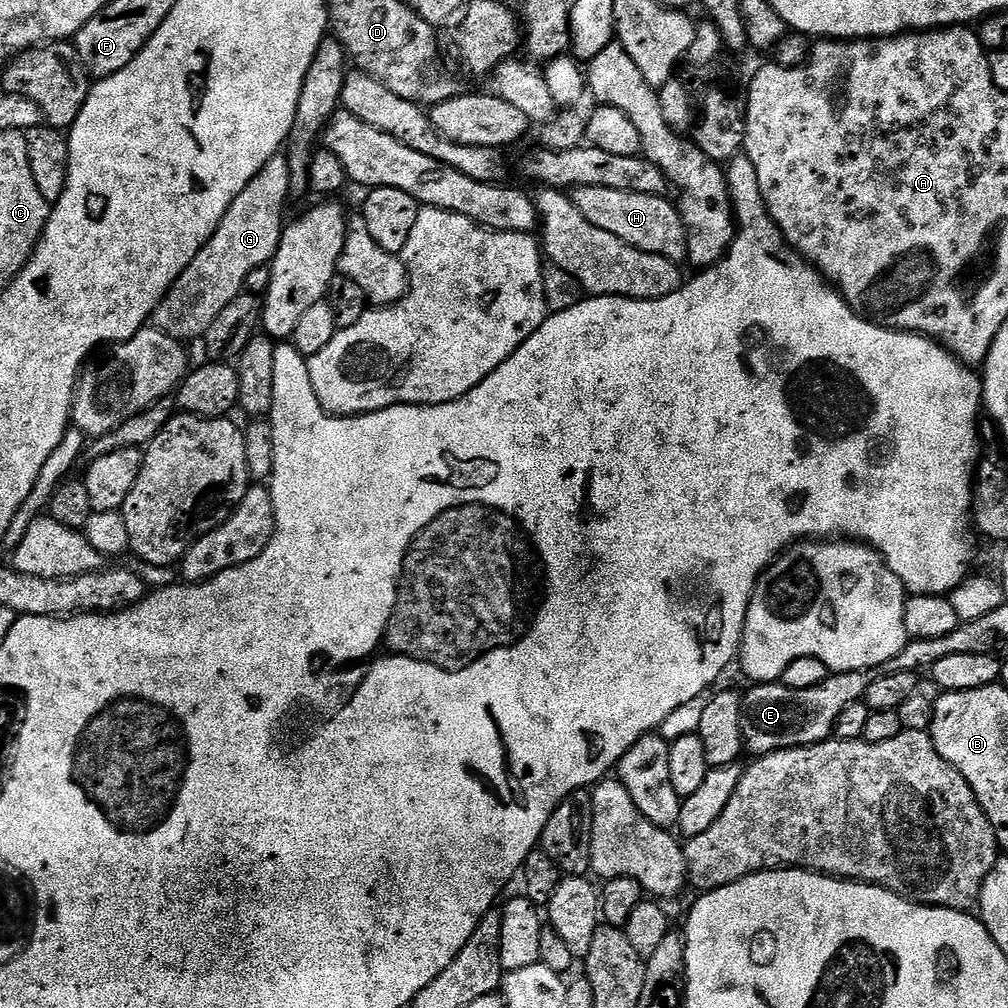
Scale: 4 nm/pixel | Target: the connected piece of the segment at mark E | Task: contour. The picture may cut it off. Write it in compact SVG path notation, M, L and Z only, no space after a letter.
M837 672L829 675L823 684L810 686L806 690L794 690L779 682L752 686L742 696L745 749L759 758L778 750L821 744L835 733L842 710L863 701L864 692L872 679L871 675L863 672Z

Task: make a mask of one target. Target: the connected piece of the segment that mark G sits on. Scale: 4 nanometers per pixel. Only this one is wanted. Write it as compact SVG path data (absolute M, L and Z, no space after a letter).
M277 154L270 158L270 162L266 162L266 166L262 166L262 170L258 170L258 174L246 186L246 190L242 190L242 194L234 198L216 233L208 239L204 249L194 258L194 262L186 266L186 270L176 279L164 301L156 307L155 327L181 342L189 342L188 340L194 339L195 336L196 339L203 337L204 332L210 330L210 322L214 322L214 318L218 318L218 314L222 314L222 310L226 310L226 306L230 306L230 302L234 302L234 298L244 292L244 283L250 270L267 265L275 256L280 245L280 236L286 227L284 199L290 196L291 189L290 166L283 155Z

